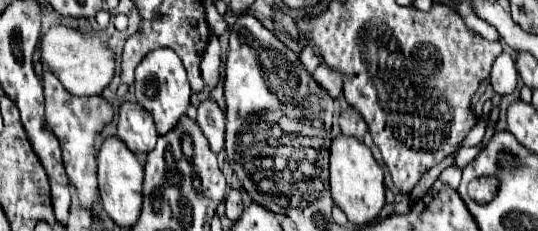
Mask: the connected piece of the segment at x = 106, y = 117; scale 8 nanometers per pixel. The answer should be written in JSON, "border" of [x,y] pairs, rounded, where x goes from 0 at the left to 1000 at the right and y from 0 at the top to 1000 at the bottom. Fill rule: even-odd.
{"border":[[[82,316],[82,411],[86,411],[86,524],[104,602],[112,610],[115,636],[115,697],[123,758],[130,792],[145,827],[145,870],[149,896],[167,913],[171,931],[182,931],[178,913],[178,861],[182,861],[182,792],[178,792],[178,593],[193,567],[197,532],[208,524],[212,506],[212,463],[186,411],[178,420],[141,420],[126,403],[115,359],[93,325]]]}

